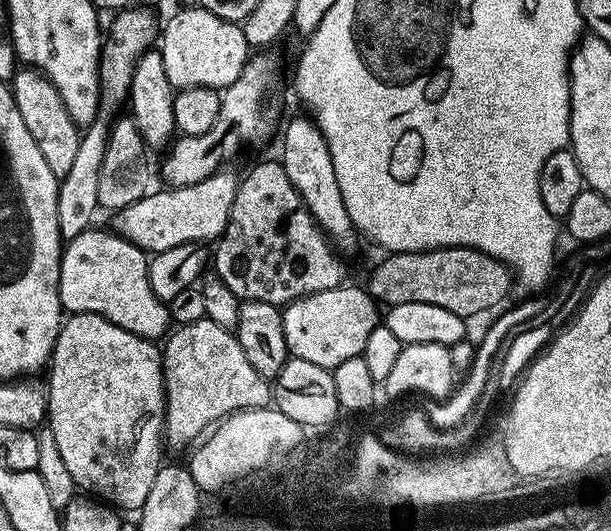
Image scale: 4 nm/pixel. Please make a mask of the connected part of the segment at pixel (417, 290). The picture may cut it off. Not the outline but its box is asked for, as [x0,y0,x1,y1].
[366,247,513,319]

